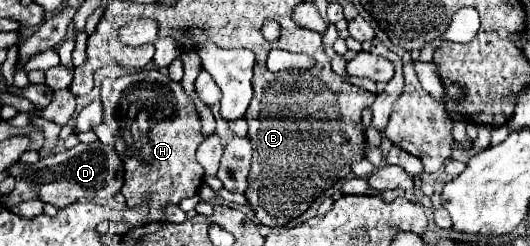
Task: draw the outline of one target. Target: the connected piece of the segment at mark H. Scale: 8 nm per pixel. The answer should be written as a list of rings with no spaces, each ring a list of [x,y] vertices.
[[[145,69],[101,83],[101,101],[105,107],[103,123],[115,135],[115,153],[125,167],[125,183],[121,193],[127,205],[139,205],[141,195],[151,195],[153,211],[149,221],[163,221],[165,203],[179,205],[185,197],[193,197],[203,183],[203,167],[195,159],[195,149],[203,141],[201,119],[193,99],[183,91],[181,83],[171,81],[159,69]]]

